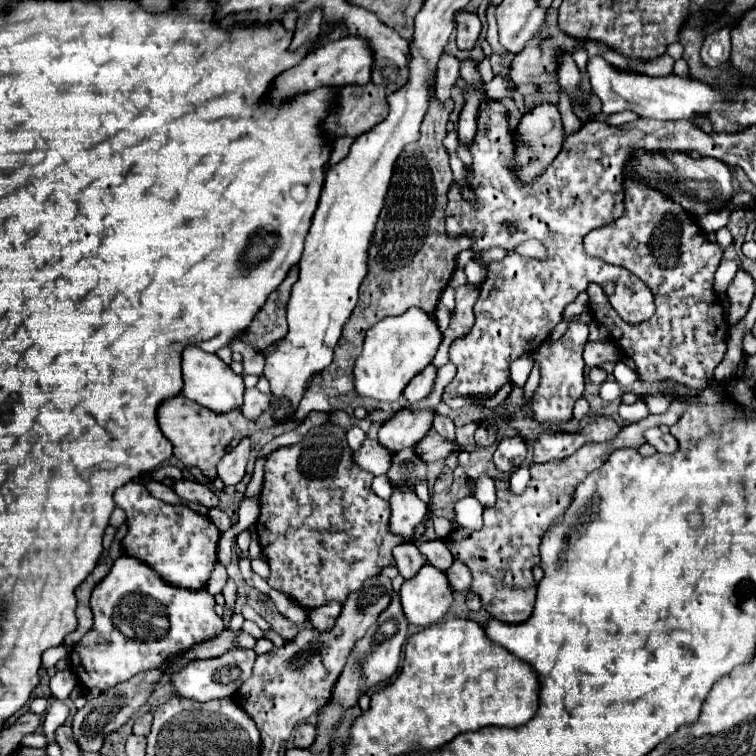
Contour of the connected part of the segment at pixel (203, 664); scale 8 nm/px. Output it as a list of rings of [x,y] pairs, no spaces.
[[[236,648],[234,652],[226,652],[226,656],[220,656],[214,660],[196,660],[194,664],[188,664],[186,668],[182,668],[182,672],[178,672],[178,676],[174,676],[172,684],[178,694],[182,694],[186,698],[194,698],[198,702],[234,696],[238,692],[238,688],[250,678],[256,656],[258,654],[254,650]]]

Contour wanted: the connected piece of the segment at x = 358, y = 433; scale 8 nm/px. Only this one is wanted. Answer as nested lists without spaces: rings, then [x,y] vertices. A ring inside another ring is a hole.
[[[350,426],[348,432],[346,432],[346,438],[348,438],[350,448],[354,450],[354,448],[358,448],[358,444],[362,444],[362,440],[364,440],[364,432],[362,432],[358,426]]]

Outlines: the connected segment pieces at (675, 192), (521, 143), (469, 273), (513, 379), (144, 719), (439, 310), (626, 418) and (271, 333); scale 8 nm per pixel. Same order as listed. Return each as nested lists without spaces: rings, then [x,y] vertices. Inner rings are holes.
[[[636,152],[630,160],[636,168],[640,180],[650,182],[652,188],[662,188],[670,198],[674,198],[682,208],[686,208],[694,216],[704,216],[708,212],[718,212],[726,208],[732,196],[732,172],[718,158],[698,158],[692,160],[682,152]]]
[[[542,102],[540,106],[532,108],[526,112],[518,124],[518,152],[516,152],[516,172],[522,182],[534,180],[534,176],[542,174],[542,168],[550,164],[550,160],[560,152],[562,142],[564,142],[564,126],[562,126],[562,116],[556,104]]]
[[[473,260],[468,262],[464,268],[464,272],[468,282],[476,286],[481,285],[486,278],[486,270]]]
[[[522,354],[520,358],[516,358],[512,364],[510,364],[510,384],[514,388],[524,388],[528,376],[530,376],[530,366],[532,366],[534,358],[532,354]]]
[[[146,712],[146,714],[142,714],[142,716],[134,722],[132,734],[136,734],[136,736],[148,736],[150,726],[152,726],[152,712]]]
[[[441,302],[436,307],[435,315],[438,320],[438,327],[440,332],[443,332],[448,328],[450,323],[450,311]]]
[[[636,400],[634,404],[626,406],[626,404],[620,404],[620,418],[624,424],[634,424],[634,422],[640,422],[642,418],[646,418],[650,412],[648,412],[648,406],[642,402],[642,400]]]
[[[298,266],[290,268],[284,282],[270,294],[266,304],[254,316],[250,328],[238,340],[250,344],[252,348],[264,348],[266,344],[278,342],[286,334],[286,304],[296,280],[298,280]]]

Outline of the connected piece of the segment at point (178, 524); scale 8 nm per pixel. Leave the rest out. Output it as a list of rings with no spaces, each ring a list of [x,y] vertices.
[[[130,482],[124,484],[122,488],[118,488],[118,492],[114,492],[114,502],[118,508],[122,508],[126,512],[126,524],[128,524],[128,532],[122,540],[122,550],[126,556],[138,558],[140,562],[144,562],[146,566],[150,566],[154,572],[160,574],[160,578],[172,586],[178,588],[190,588],[190,590],[202,590],[212,574],[212,570],[216,568],[216,546],[220,540],[220,530],[214,526],[214,522],[208,516],[202,516],[198,512],[194,512],[188,506],[182,504],[166,504],[158,498],[154,498],[146,486],[142,482]]]

